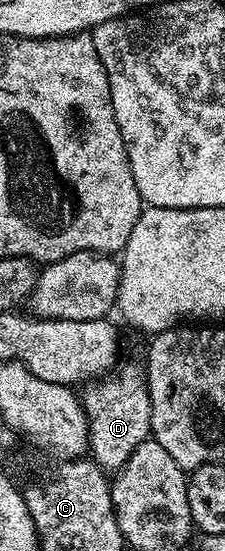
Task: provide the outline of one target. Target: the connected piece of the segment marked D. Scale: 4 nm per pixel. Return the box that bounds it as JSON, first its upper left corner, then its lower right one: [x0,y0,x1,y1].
[80,365,151,475]

